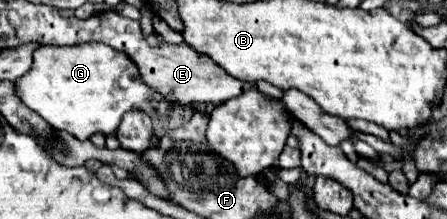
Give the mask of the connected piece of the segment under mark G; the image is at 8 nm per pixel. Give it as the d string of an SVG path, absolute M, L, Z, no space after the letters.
M82 43L74 47L40 45L34 51L32 69L16 81L18 97L36 111L52 129L66 131L72 137L86 141L94 133L116 133L122 115L128 111L142 111L148 117L168 117L174 103L152 91L142 79L140 71L128 55L112 51L104 43Z

